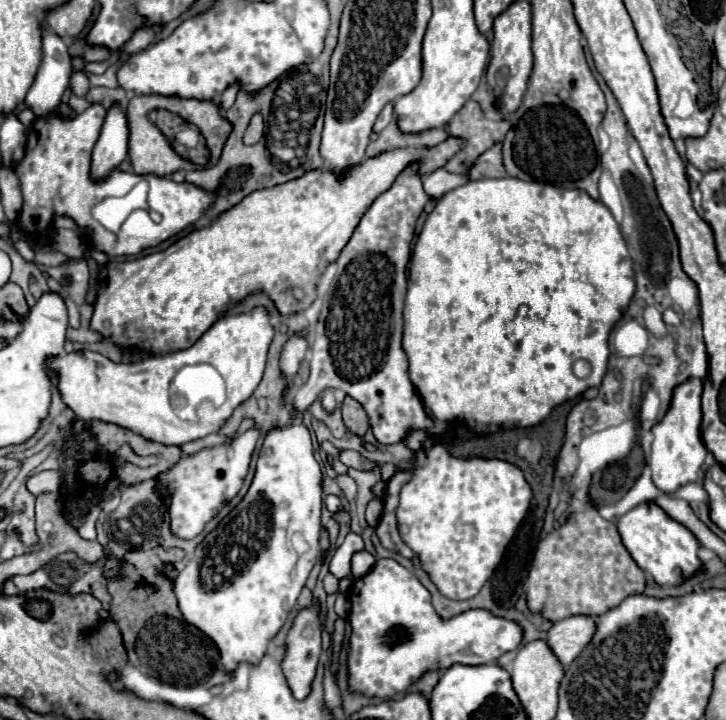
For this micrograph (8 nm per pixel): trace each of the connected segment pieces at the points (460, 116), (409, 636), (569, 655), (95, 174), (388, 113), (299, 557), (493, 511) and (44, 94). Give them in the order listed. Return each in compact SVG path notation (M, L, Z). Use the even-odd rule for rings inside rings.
M468 100L452 118L448 134L460 136L466 140L466 146L444 166L448 172L468 174L474 160L492 148L496 142L502 142L510 130L508 120L486 120L480 106L474 100Z
M380 558L366 576L352 582L346 594L348 600L352 602L350 612L352 636L348 656L350 688L370 698L394 698L398 692L404 692L410 684L414 684L426 670L434 668L446 670L452 664L468 664L468 666L492 664L502 654L516 650L522 642L522 626L518 622L496 616L484 608L466 610L450 620L442 620L432 608L430 592L420 584L420 580L402 564L390 558Z
M578 614L564 618L550 628L546 640L564 666L570 666L572 660L582 652L582 648L590 644L594 636L594 624L596 616Z
M114 104L108 110L102 134L92 152L92 180L104 180L128 156L128 120L124 110Z
M392 104L384 106L384 110L380 112L380 116L378 116L376 124L374 124L374 132L380 132L382 128L386 128L390 124L390 120L392 120Z
M288 424L272 430L260 450L256 474L244 500L212 530L196 548L188 566L174 580L174 592L184 618L210 636L218 650L222 664L234 672L240 662L256 664L268 650L268 642L286 622L288 612L306 584L306 578L320 554L320 466L312 454L312 440L308 428L302 424Z
M436 444L430 450L420 450L414 458L412 474L412 480L400 492L400 516L404 516L404 520L398 522L398 530L402 540L416 552L422 568L444 596L452 600L476 596L500 564L508 542L514 538L528 512L532 490L524 480L524 474L514 464L502 460L454 458L442 444Z
M42 24L42 64L32 88L28 90L26 104L36 116L50 114L70 84L70 56L66 42Z

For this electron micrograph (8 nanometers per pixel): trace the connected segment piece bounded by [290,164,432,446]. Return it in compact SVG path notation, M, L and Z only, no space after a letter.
M412 164L362 216L336 260L338 270L334 286L322 300L322 312L312 340L312 370L308 382L292 396L290 406L294 412L304 414L324 388L336 388L364 406L374 436L384 446L400 442L412 430L426 430L432 426L408 378L408 360L402 350L406 264L410 260L414 226L426 202L428 196L418 176L418 164Z

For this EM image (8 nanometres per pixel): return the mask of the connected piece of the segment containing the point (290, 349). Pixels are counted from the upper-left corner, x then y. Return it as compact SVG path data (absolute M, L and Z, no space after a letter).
M292 336L284 350L282 350L282 360L280 360L280 366L282 366L282 374L288 378L288 380L294 380L298 376L298 368L300 368L300 362L306 354L306 348L308 348L308 342L300 336Z

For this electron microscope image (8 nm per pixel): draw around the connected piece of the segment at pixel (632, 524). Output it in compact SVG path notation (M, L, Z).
M642 502L634 506L618 520L616 528L634 562L660 586L678 586L702 570L702 560L698 556L698 538L686 526L668 518L666 512L654 502Z

